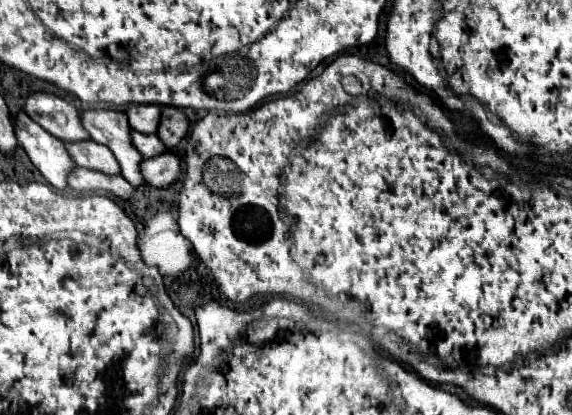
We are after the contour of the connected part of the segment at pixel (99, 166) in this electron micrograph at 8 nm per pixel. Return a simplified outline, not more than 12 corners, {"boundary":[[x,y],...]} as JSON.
{"boundary":[[94,141],[66,143],[78,167],[116,175],[112,151]]}

